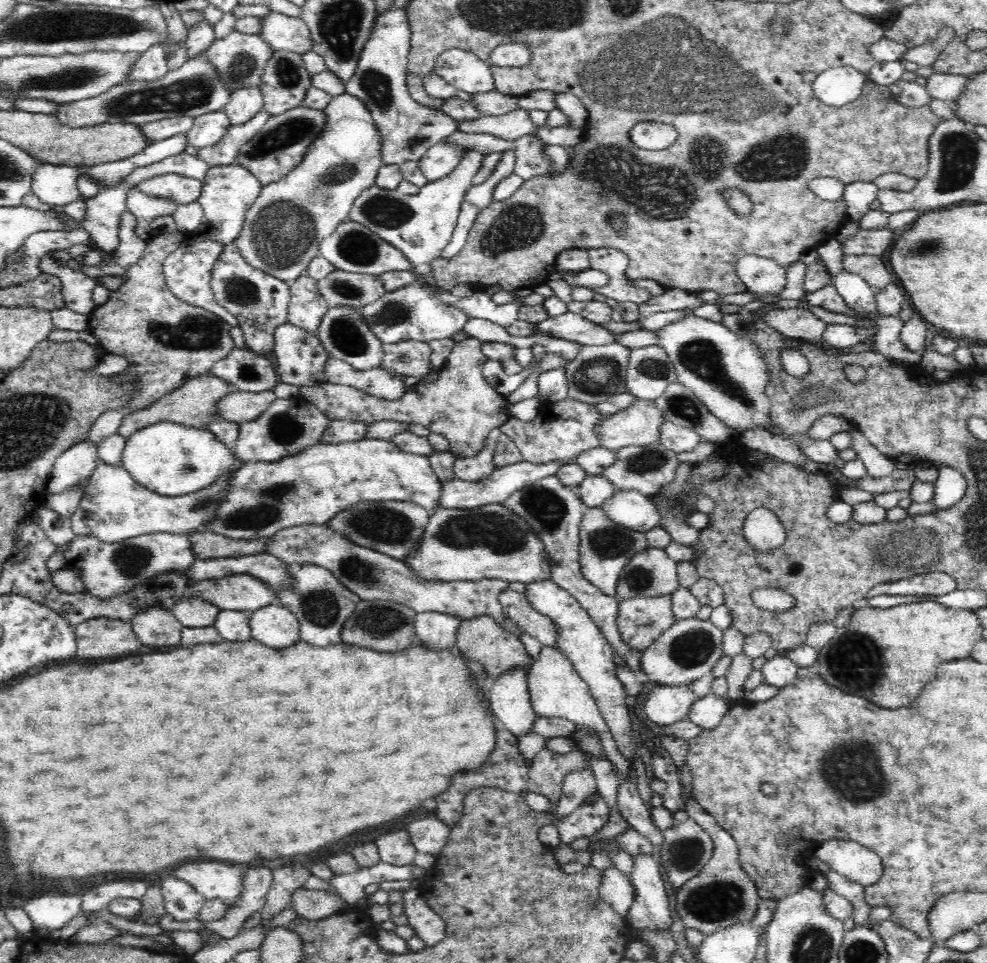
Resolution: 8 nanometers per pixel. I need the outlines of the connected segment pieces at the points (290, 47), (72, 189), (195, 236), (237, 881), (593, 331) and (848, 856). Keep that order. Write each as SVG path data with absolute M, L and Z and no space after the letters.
M271 12L260 17L260 35L273 51L286 50L304 55L312 51L310 29L301 17Z
M44 163L33 176L31 192L36 194L40 201L49 205L62 206L70 202L80 202L80 200L87 204L91 198L89 196L86 198L83 192L79 191L76 178L78 178L78 169L74 167Z
M237 162L231 165L210 167L202 180L202 188L197 200L202 205L202 224L197 232L187 235L182 244L192 244L204 238L219 240L224 246L234 243L242 230L248 209L260 196L263 188L258 178Z
M198 862L198 864L186 864L172 872L172 877L182 879L192 885L205 900L222 899L230 910L242 896L244 876L247 872L246 864L224 864L224 862Z
M569 310L560 316L538 323L538 327L540 327L540 333L579 342L582 347L602 346L618 340L618 335L603 325Z
M825 840L814 850L814 856L832 871L863 887L878 882L884 871L881 858L853 840Z

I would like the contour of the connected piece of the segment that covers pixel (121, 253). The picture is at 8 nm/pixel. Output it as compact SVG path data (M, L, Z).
M124 210L120 214L120 226L118 226L119 244L116 247L116 264L110 264L110 266L85 266L80 268L76 264L76 260L70 258L70 254L64 250L53 251L56 255L56 259L60 259L60 265L67 264L76 267L78 271L86 273L90 278L96 277L108 277L110 274L122 275L128 266L137 264L138 260L142 258L144 249L147 242L144 239L138 237L135 232L137 225L137 218L130 212L130 210Z

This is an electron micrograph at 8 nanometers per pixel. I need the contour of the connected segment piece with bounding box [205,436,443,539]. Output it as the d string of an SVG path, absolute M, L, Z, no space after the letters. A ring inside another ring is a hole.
M364 437L362 440L306 446L298 454L276 461L245 462L231 478L231 491L222 501L217 517L205 528L230 539L256 539L274 537L279 530L303 524L322 525L342 508L354 506L364 500L400 501L414 503L432 514L440 508L443 483L437 477L427 456L404 452L390 440Z

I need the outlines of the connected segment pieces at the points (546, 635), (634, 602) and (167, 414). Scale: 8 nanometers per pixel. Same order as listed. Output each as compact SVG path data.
M510 588L499 594L499 602L504 612L522 630L538 639L543 646L557 648L557 628L551 618L538 612L524 593Z
M671 595L621 599L617 621L624 642L645 651L675 622Z
M211 372L202 376L190 379L177 390L171 391L168 395L156 400L150 407L134 412L125 412L124 418L120 420L120 426L116 433L120 433L124 439L130 438L138 429L146 428L148 425L159 422L173 422L198 429L205 428L206 425L216 418L217 403L230 392L238 390L234 385L214 376Z

